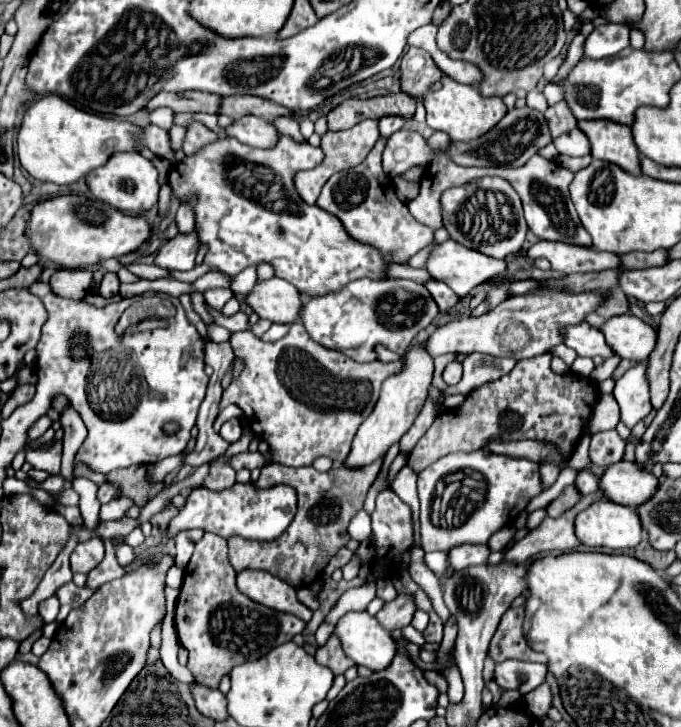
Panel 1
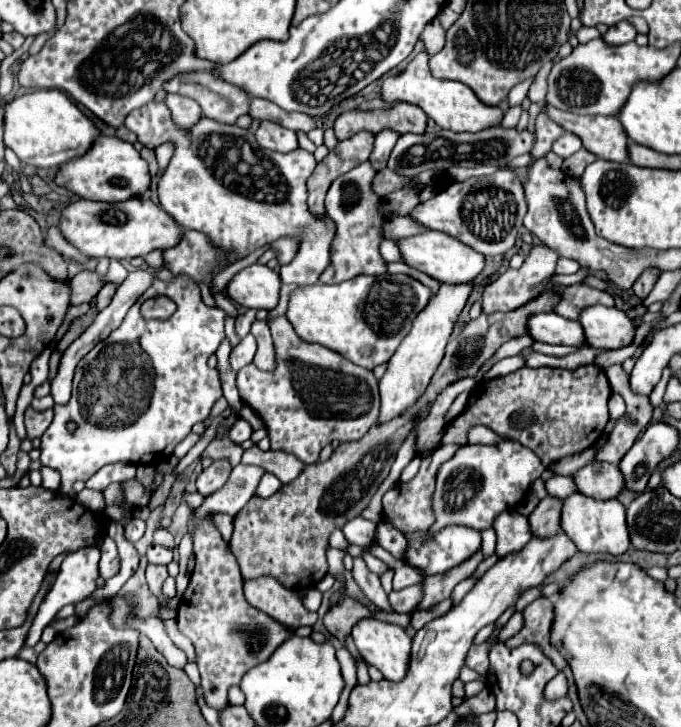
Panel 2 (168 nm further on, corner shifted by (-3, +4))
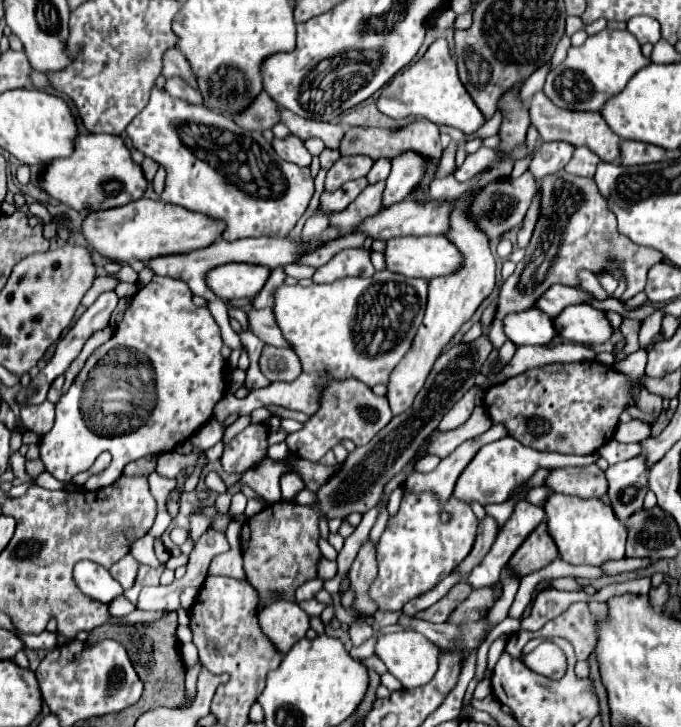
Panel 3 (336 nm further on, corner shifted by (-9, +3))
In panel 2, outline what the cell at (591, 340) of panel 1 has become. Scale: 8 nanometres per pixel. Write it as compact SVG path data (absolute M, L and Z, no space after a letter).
M555 312L535 314L527 320L527 332L533 340L545 344L581 346L585 342L581 324L575 320L565 320Z

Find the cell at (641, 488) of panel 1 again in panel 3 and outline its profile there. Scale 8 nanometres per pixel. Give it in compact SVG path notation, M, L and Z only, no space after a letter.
M597 465L553 469L547 477L547 487L555 493L575 495L581 499L601 499L609 489L605 471Z

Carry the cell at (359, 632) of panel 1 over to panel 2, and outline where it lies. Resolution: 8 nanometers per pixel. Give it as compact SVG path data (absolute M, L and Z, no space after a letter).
M365 618L353 628L351 634L353 634L353 640L355 640L355 646L357 646L359 654L371 666L379 668L381 674L387 680L401 682L405 678L407 664L409 664L409 658L411 658L411 636L407 634L407 630L403 626L381 622L381 620L375 620L375 618Z

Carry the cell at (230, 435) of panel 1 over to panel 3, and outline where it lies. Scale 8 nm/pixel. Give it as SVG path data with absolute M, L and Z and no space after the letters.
M263 423L247 425L223 451L221 463L229 473L243 473L267 453L267 427Z

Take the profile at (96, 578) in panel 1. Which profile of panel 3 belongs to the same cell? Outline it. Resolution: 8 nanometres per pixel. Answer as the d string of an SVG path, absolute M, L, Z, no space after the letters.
M127 553L123 559L119 559L115 565L111 565L109 573L113 575L113 579L117 579L121 583L123 589L129 589L135 581L135 575L137 575L137 561L133 559L131 553Z

